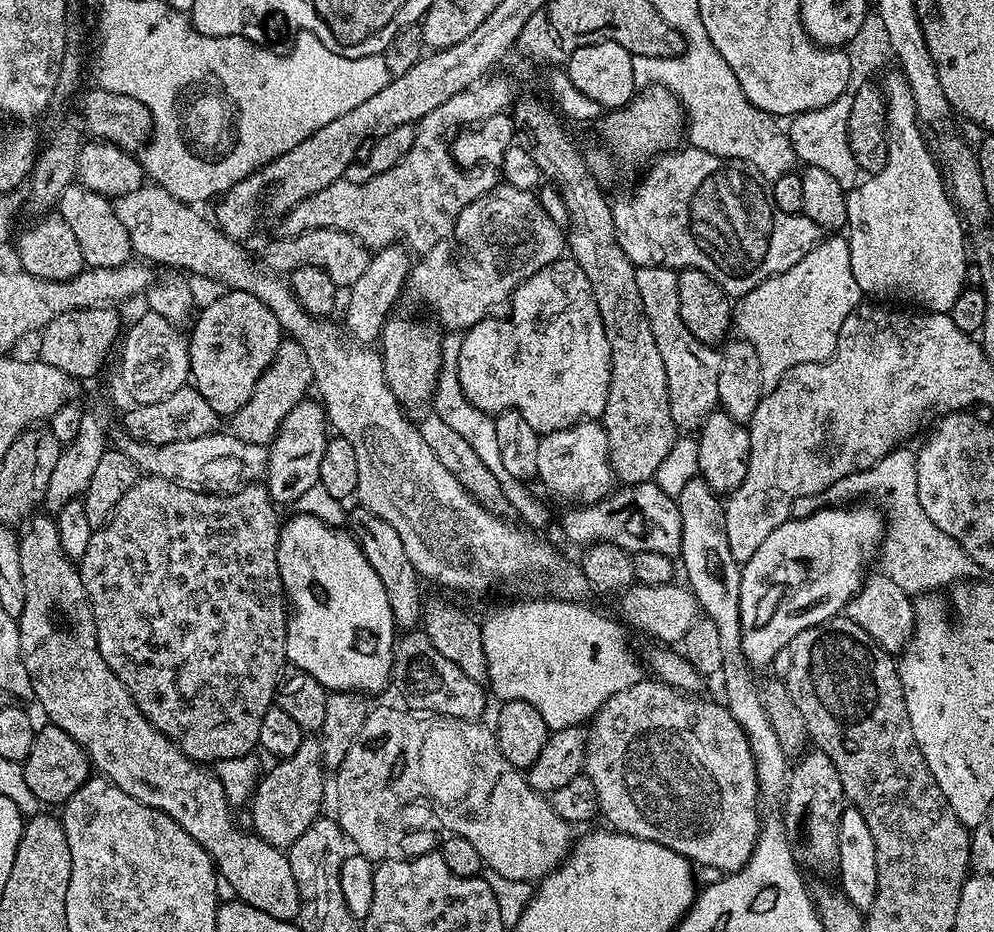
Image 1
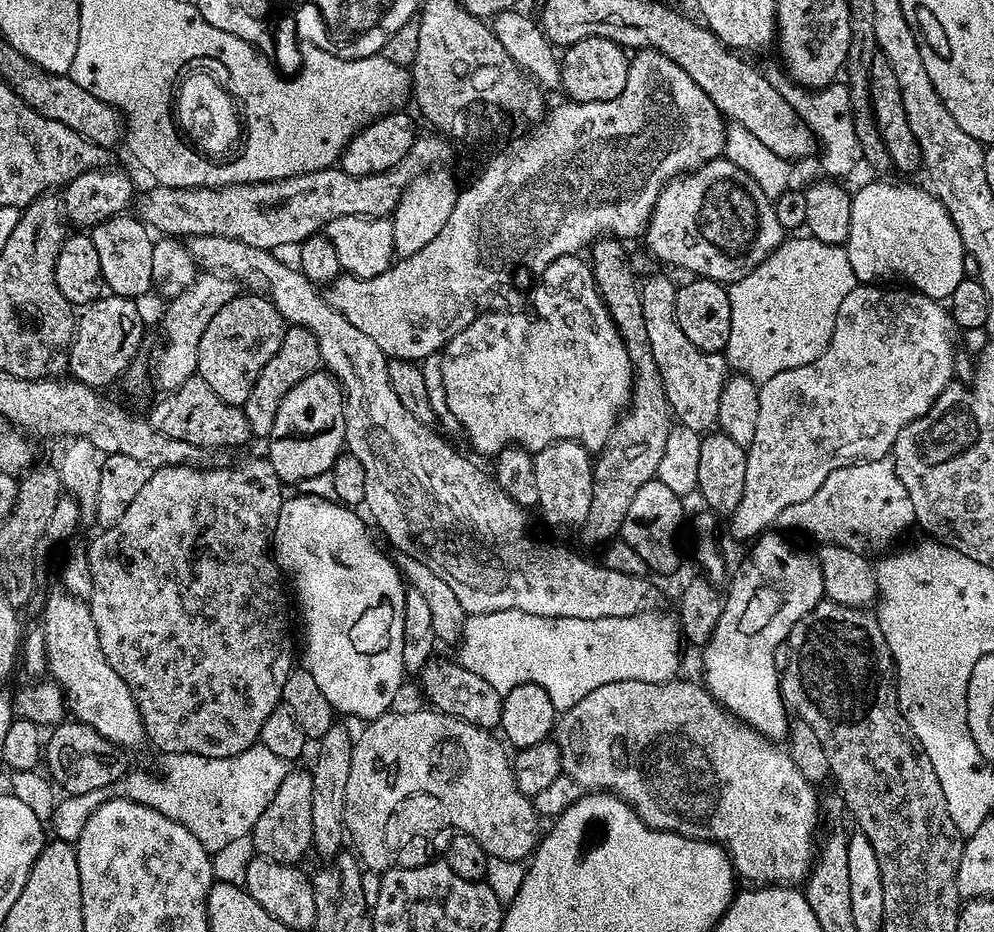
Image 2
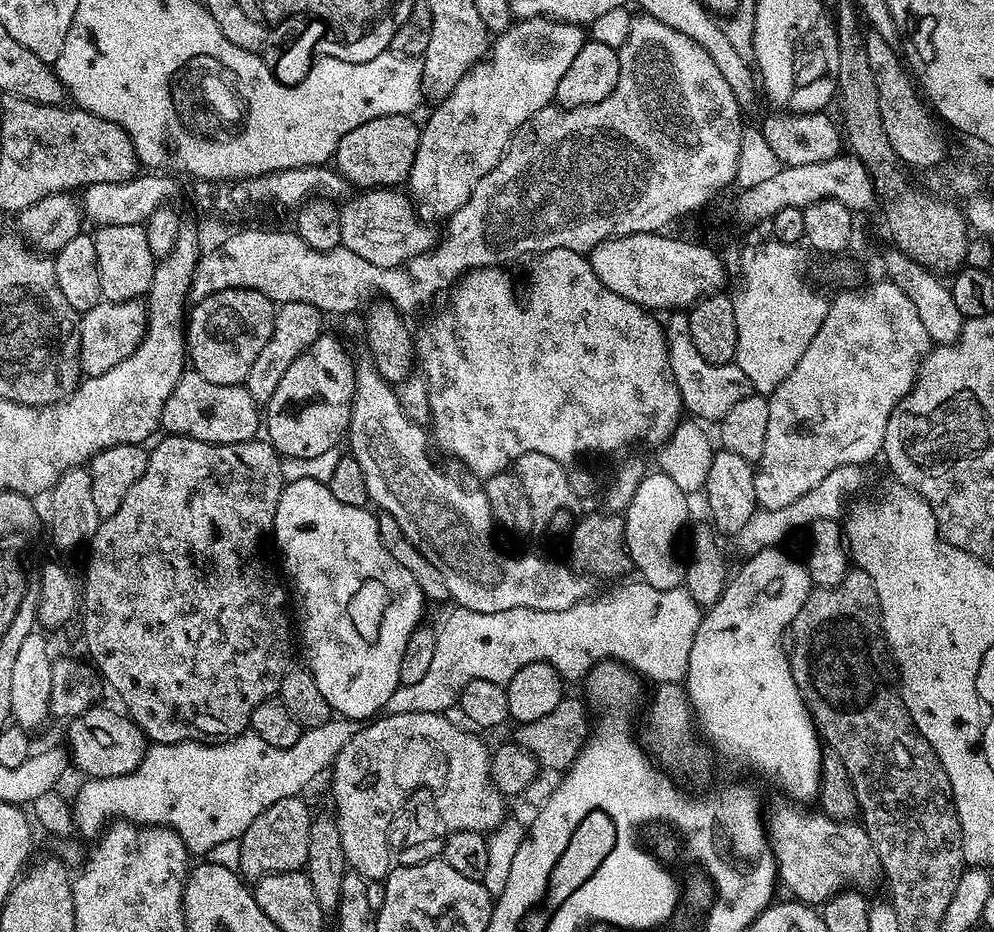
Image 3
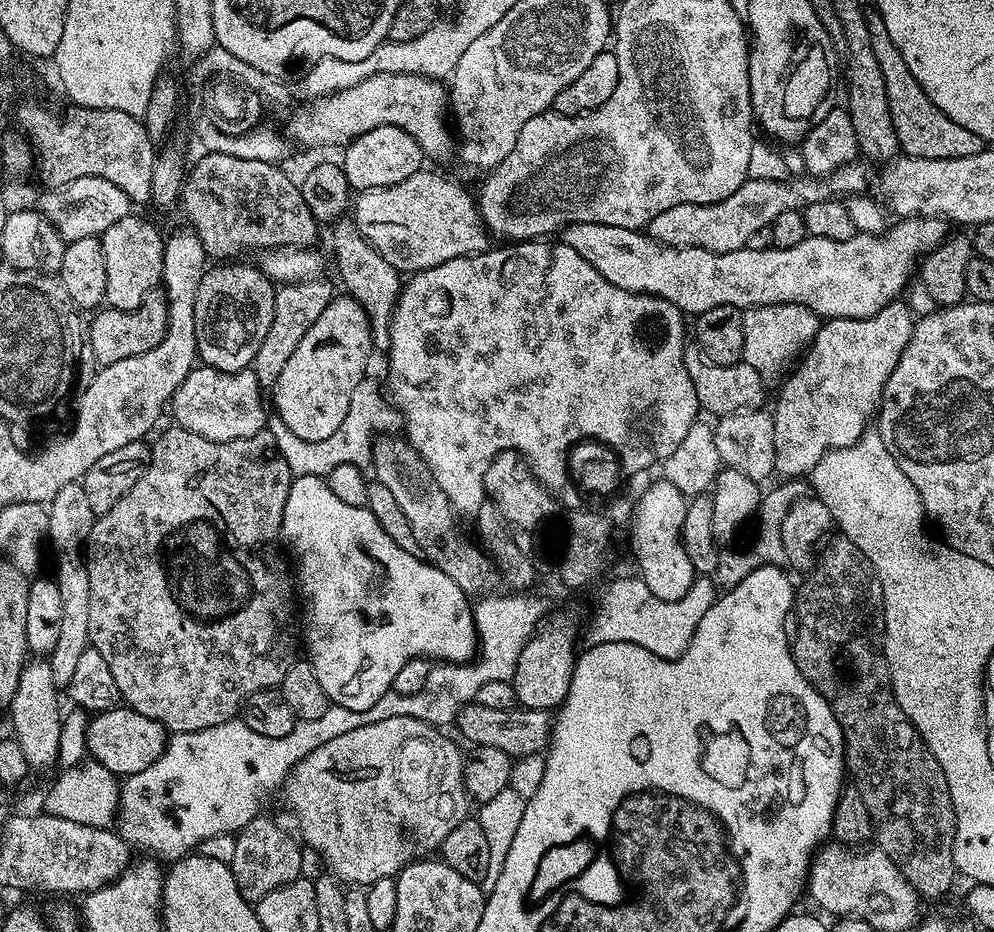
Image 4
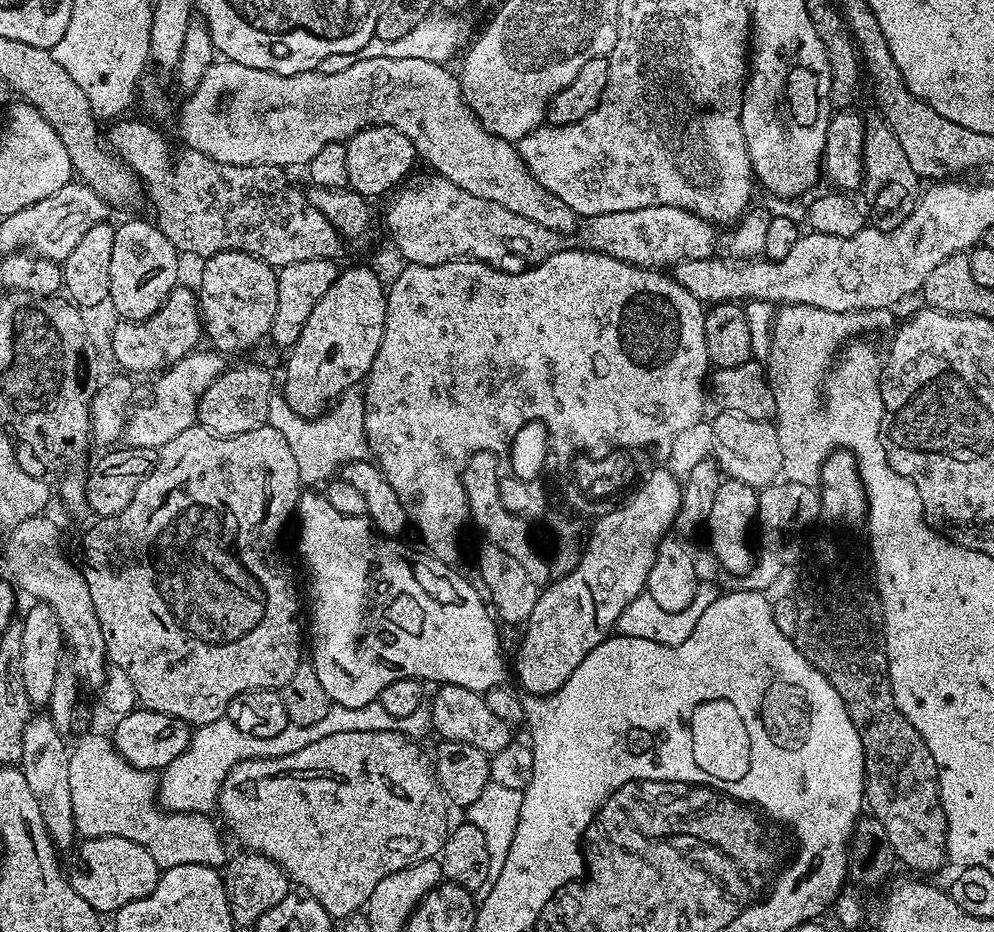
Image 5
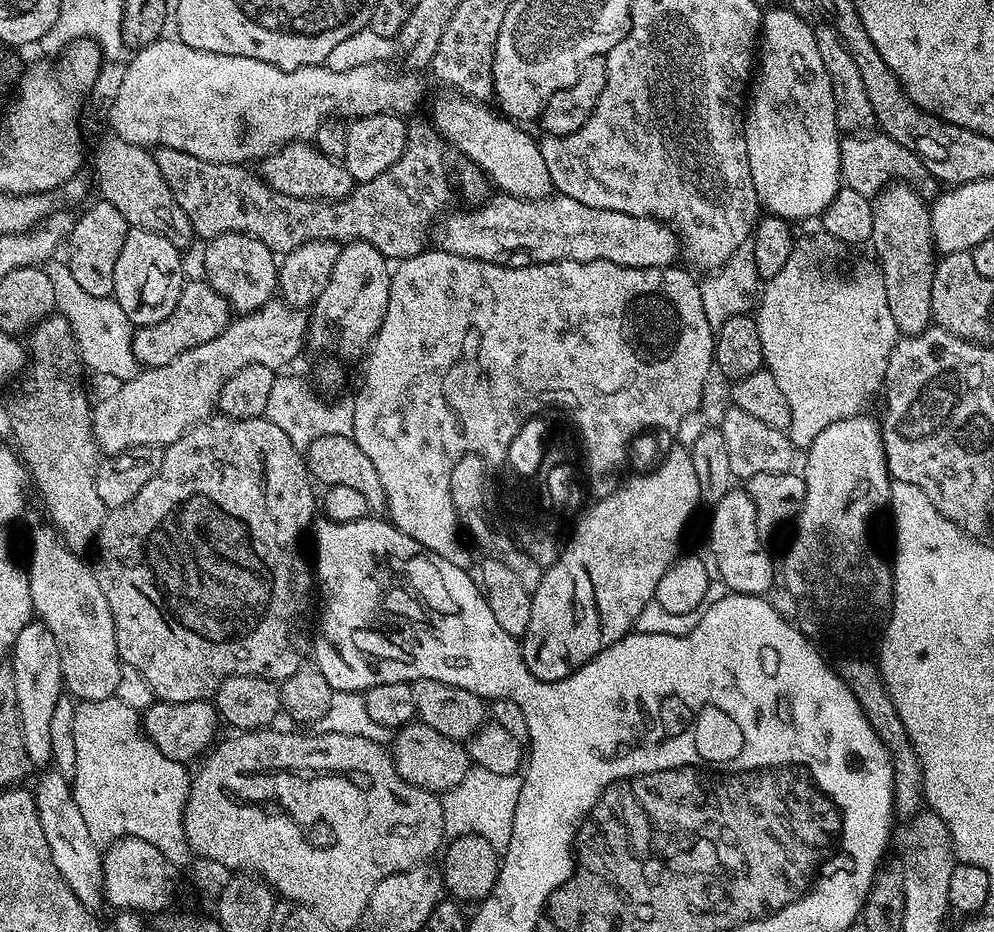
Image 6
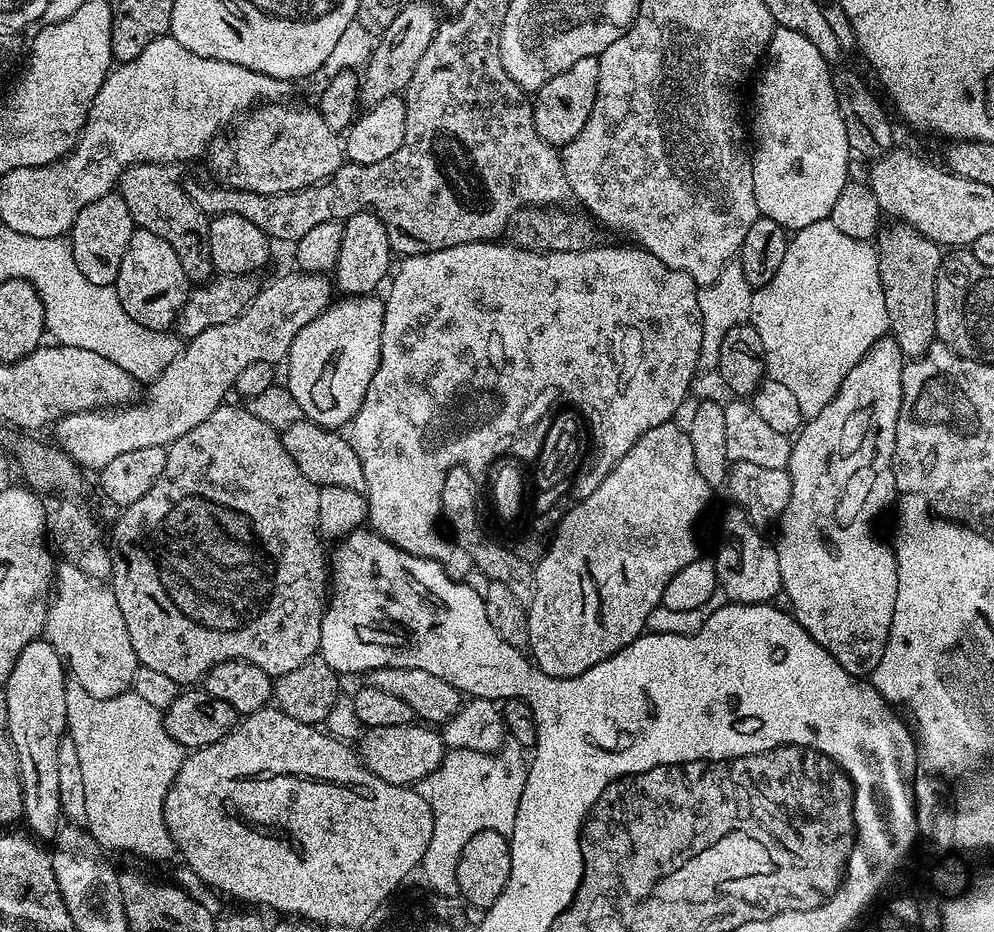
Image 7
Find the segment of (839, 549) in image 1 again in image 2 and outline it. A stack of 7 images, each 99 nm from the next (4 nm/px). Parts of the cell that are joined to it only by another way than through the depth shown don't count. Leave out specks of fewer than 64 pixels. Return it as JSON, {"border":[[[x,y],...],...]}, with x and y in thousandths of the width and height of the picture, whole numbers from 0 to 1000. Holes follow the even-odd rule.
{"border":[[[769,573],[764,576],[763,582],[756,585],[757,593],[749,599],[744,605],[744,611],[736,618],[736,628],[732,631],[732,639],[727,641],[726,651],[724,655],[724,661],[720,665],[720,671],[716,673],[716,681],[712,683],[711,691],[707,692],[706,700],[708,700],[708,726],[706,726],[706,733],[709,738],[712,739],[712,744],[724,755],[728,756],[731,763],[736,767],[741,768],[747,777],[754,777],[761,785],[765,785],[770,793],[785,796],[793,789],[793,779],[795,776],[794,769],[789,769],[791,765],[791,756],[789,749],[785,745],[785,725],[783,724],[783,712],[781,717],[781,704],[777,698],[780,697],[781,691],[788,692],[793,686],[795,676],[799,671],[808,663],[808,661],[819,655],[819,650],[830,643],[829,637],[829,617],[825,611],[824,600],[820,595],[817,597],[813,592],[808,592],[805,588],[800,588],[795,580],[792,579],[792,574],[783,573],[787,575],[773,575],[777,573]]]}

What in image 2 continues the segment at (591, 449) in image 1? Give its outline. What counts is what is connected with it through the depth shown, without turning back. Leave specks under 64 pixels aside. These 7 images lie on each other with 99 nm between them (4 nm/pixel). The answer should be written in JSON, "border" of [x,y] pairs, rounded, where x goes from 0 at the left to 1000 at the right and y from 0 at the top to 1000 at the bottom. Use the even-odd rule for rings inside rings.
{"border":[[[559,472],[548,481],[542,482],[536,488],[537,518],[541,521],[541,545],[547,548],[547,558],[551,562],[579,562],[587,563],[594,552],[596,538],[596,504],[598,501],[597,486],[587,481],[579,472]]]}

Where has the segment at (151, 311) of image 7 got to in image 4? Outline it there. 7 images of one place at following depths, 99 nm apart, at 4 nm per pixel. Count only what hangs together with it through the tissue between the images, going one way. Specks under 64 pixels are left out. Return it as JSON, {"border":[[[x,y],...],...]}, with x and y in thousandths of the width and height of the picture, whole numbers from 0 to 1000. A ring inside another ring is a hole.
{"border":[[[130,230],[122,237],[115,238],[101,253],[107,277],[107,315],[108,329],[119,333],[135,333],[143,328],[151,311],[162,308],[163,277],[165,276],[166,254],[149,236],[137,230]]]}

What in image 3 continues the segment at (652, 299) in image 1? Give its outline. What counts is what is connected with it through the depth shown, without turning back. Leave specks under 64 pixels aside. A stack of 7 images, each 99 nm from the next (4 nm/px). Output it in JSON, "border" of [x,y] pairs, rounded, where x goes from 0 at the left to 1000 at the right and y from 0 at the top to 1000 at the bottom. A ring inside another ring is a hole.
{"border":[[[677,334],[673,343],[670,343],[668,364],[672,366],[672,396],[676,399],[676,409],[684,420],[684,431],[687,441],[693,447],[704,453],[717,451],[723,453],[734,439],[740,436],[748,425],[754,424],[753,407],[751,401],[738,388],[735,391],[715,391],[698,376],[698,367],[692,357],[692,344],[689,336]]]}

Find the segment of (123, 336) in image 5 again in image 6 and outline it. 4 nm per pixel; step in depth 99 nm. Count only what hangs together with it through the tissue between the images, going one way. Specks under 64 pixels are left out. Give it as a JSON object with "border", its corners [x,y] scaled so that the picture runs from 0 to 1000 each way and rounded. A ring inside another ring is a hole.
{"border":[[[186,299],[185,310],[179,320],[179,328],[171,333],[171,338],[163,341],[163,345],[155,350],[137,352],[134,355],[133,371],[137,386],[145,395],[167,393],[167,388],[179,384],[179,380],[187,380],[187,376],[195,371],[203,371],[203,367],[211,367],[211,363],[219,363],[219,358],[227,354],[234,339],[235,336],[230,330],[227,320],[223,320],[223,315],[219,315],[208,300]]]}

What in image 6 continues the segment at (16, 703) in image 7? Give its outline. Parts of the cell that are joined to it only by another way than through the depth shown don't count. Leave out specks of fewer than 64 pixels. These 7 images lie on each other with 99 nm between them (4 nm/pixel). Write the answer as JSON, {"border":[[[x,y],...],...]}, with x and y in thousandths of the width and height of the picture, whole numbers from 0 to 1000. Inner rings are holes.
{"border":[[[39,667],[22,672],[22,680],[18,680],[10,701],[10,711],[14,723],[14,745],[18,745],[18,766],[22,796],[26,796],[26,809],[33,822],[51,821],[50,769],[54,767],[54,758],[58,758],[58,749],[65,737],[54,680],[50,680],[46,671]]]}

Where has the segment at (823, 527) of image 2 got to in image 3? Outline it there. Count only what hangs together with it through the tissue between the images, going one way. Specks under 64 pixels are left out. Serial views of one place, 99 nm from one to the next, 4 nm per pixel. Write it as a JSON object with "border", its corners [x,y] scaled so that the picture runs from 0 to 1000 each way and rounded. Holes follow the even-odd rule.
{"border":[[[849,498],[841,501],[807,534],[800,535],[792,543],[783,547],[771,547],[764,544],[746,564],[744,570],[736,577],[738,588],[745,600],[753,600],[759,594],[766,593],[769,589],[775,589],[787,584],[787,579],[797,570],[811,567],[819,559],[842,557],[853,530],[867,525],[871,519],[872,503],[868,499]]]}

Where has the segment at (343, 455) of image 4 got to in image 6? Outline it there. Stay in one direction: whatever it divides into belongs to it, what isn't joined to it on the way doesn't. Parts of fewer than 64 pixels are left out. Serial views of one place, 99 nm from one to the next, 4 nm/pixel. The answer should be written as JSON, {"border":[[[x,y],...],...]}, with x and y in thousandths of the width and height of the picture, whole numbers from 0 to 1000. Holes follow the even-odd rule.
{"border":[[[279,402],[272,416],[271,430],[265,447],[287,462],[298,481],[308,483],[312,474],[328,468],[353,468],[355,464],[355,436],[351,428],[328,431],[298,403]]]}

